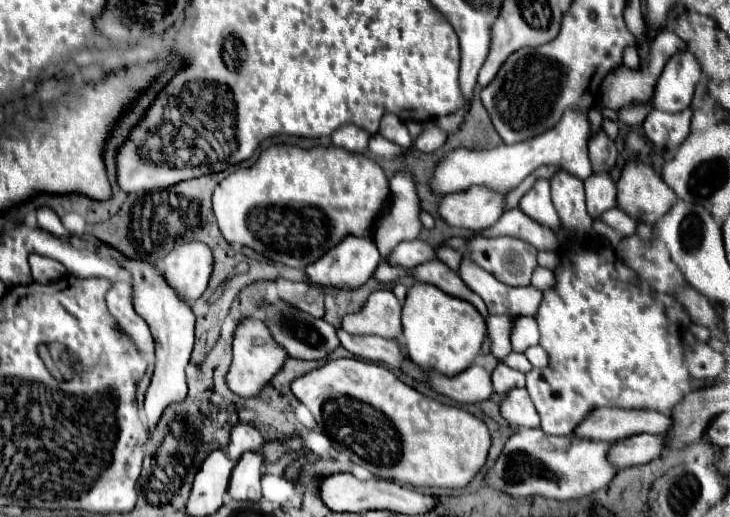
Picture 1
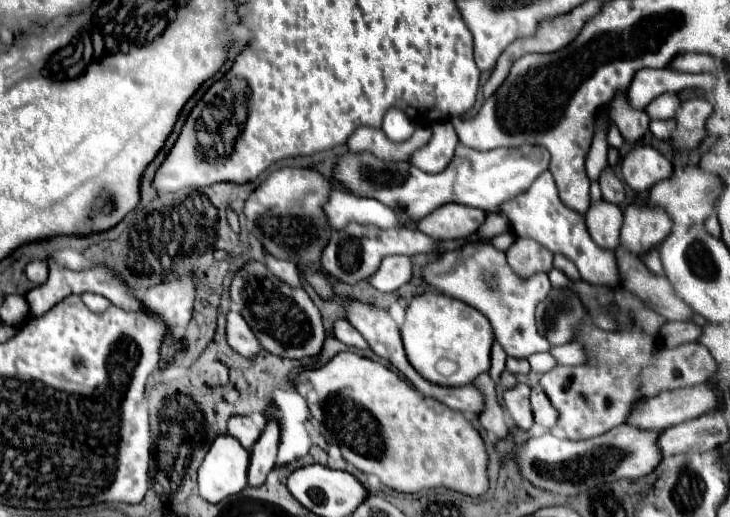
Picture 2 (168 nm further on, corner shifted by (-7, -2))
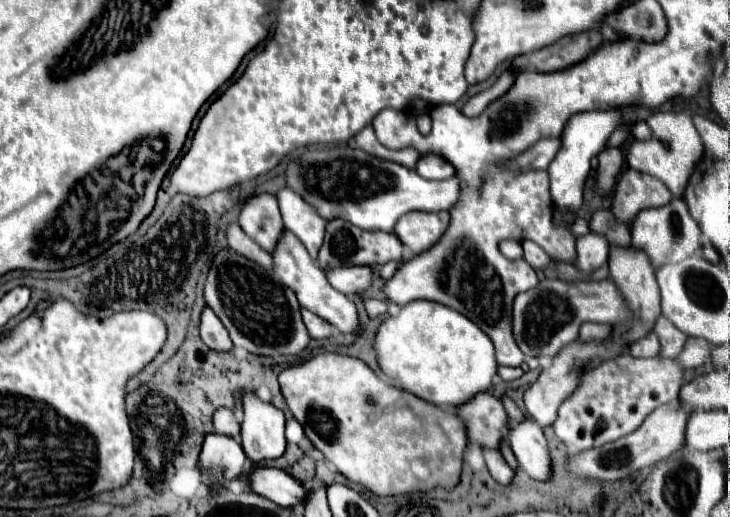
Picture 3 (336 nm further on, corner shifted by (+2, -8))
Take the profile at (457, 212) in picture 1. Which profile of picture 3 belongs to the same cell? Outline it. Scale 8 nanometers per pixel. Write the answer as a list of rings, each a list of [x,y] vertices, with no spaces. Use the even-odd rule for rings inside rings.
[[[408,213],[402,221],[398,221],[394,233],[410,253],[418,255],[436,245],[448,225],[450,213]]]

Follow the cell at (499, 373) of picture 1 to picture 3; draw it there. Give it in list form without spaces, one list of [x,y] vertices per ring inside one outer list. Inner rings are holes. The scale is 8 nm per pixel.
[[[524,417],[522,421],[516,421],[508,425],[506,429],[510,447],[518,459],[518,465],[530,473],[530,477],[544,481],[550,475],[550,457],[548,457],[548,445],[542,429],[536,421],[530,417]]]

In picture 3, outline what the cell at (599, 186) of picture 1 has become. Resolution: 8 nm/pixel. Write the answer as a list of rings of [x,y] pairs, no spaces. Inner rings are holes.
[[[586,233],[576,241],[576,267],[582,271],[596,271],[608,263],[608,241],[602,233]]]

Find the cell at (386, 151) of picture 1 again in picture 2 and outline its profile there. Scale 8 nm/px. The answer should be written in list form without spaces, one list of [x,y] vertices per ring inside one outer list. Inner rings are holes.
[[[449,121],[435,123],[431,141],[425,147],[421,147],[419,151],[413,153],[409,163],[419,167],[421,171],[439,173],[451,163],[457,145],[459,145],[459,139],[455,135],[453,125]]]

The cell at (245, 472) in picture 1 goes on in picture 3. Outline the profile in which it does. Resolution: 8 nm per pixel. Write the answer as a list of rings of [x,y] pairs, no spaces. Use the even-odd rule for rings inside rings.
[[[254,393],[244,395],[242,447],[252,463],[280,457],[286,449],[284,413],[274,405],[260,401]]]

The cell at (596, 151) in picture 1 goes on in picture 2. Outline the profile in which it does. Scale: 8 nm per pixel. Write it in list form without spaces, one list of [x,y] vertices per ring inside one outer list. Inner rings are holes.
[[[607,167],[607,169],[603,171],[599,185],[601,185],[601,193],[603,193],[603,199],[605,199],[605,201],[615,203],[615,205],[619,205],[619,207],[623,205],[623,201],[625,201],[625,185],[613,175],[611,167]]]

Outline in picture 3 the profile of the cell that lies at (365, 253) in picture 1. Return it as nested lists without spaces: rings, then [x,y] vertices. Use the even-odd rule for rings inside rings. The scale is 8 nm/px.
[[[334,219],[326,227],[324,245],[318,253],[318,265],[328,271],[334,267],[352,267],[352,265],[384,265],[388,261],[400,261],[404,257],[404,245],[394,233],[370,233],[350,225],[348,221]]]

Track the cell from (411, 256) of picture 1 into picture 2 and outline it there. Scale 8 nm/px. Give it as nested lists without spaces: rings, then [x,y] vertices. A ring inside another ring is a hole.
[[[391,255],[385,257],[375,275],[371,275],[367,281],[377,291],[391,293],[405,285],[411,279],[411,259],[405,255]]]

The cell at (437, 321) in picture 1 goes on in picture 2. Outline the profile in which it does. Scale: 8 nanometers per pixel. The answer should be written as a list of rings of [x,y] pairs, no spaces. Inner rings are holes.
[[[435,291],[411,299],[405,323],[401,325],[401,339],[409,363],[415,367],[415,371],[419,371],[419,375],[423,375],[423,379],[435,385],[445,387],[469,385],[477,375],[487,373],[491,367],[491,345],[495,337],[489,319],[483,317],[471,305]],[[439,359],[449,359],[457,363],[457,371],[451,377],[443,377],[435,369]]]

